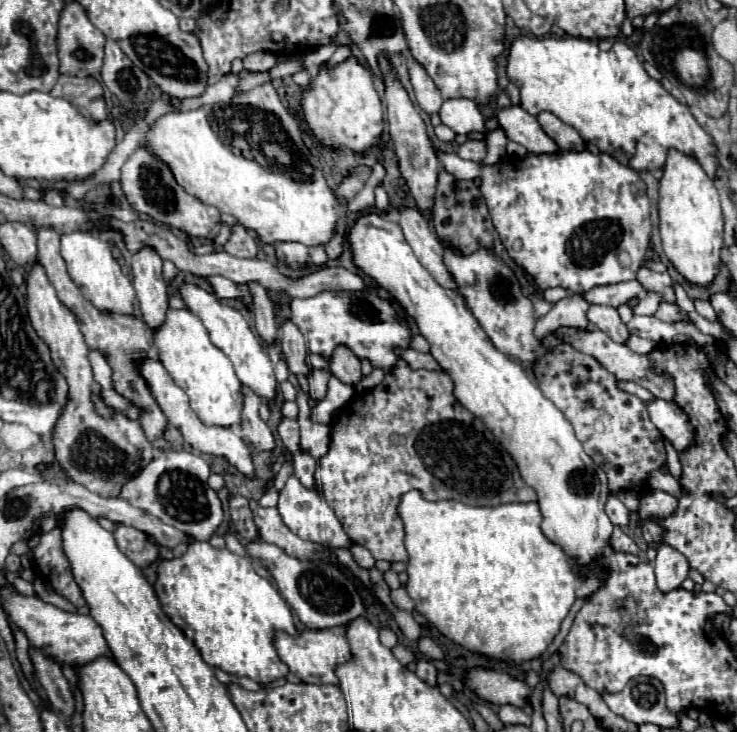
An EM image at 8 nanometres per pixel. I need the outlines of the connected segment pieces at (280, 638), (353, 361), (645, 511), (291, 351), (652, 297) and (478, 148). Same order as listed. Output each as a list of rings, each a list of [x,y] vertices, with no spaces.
[[[303,629],[295,637],[291,637],[285,631],[277,631],[273,637],[273,645],[279,659],[289,667],[289,671],[295,677],[299,677],[305,683],[317,683],[317,685],[323,683],[337,685],[337,675],[333,673],[333,667],[351,657],[347,641],[337,629]]]
[[[339,345],[331,359],[329,359],[329,367],[331,373],[343,381],[343,383],[351,383],[355,385],[361,379],[361,365],[359,365],[359,357],[345,345]]]
[[[649,491],[645,497],[641,497],[639,517],[667,517],[675,511],[677,499],[665,491]]]
[[[287,319],[283,325],[281,325],[281,345],[283,345],[283,353],[285,353],[285,361],[289,365],[289,371],[299,375],[309,375],[309,365],[305,363],[305,355],[307,355],[307,345],[305,345],[305,339],[299,331],[299,327]]]
[[[649,291],[641,297],[641,301],[639,301],[639,305],[635,307],[633,313],[635,315],[655,315],[659,303],[661,303],[661,295],[655,293],[655,291]]]
[[[465,141],[465,143],[459,147],[457,155],[459,155],[461,159],[469,159],[469,161],[481,163],[481,161],[485,159],[485,155],[487,155],[487,145],[485,145],[485,141]]]

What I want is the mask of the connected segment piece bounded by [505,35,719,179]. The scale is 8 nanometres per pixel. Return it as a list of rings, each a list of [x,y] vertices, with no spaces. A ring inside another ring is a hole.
[[[517,35],[509,47],[507,67],[505,73],[511,83],[515,83],[521,91],[521,107],[531,113],[539,115],[541,111],[555,113],[561,121],[571,125],[579,131],[579,135],[597,145],[599,151],[615,155],[619,163],[627,163],[635,171],[655,171],[661,169],[667,157],[667,151],[673,147],[681,153],[693,155],[705,169],[705,173],[713,179],[715,169],[719,165],[715,153],[717,147],[711,135],[695,121],[689,107],[679,103],[663,85],[651,79],[637,59],[635,51],[629,49],[625,43],[617,41],[609,51],[601,51],[597,41],[583,39],[583,37],[533,37],[533,35]]]

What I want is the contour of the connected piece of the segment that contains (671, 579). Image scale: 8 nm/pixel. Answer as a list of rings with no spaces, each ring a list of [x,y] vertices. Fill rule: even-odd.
[[[659,545],[657,549],[657,559],[655,559],[655,577],[657,577],[657,587],[663,593],[669,593],[673,589],[679,589],[681,583],[689,575],[689,563],[687,559],[675,551],[669,545]]]

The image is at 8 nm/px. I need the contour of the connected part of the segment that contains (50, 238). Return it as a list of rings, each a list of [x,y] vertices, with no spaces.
[[[39,227],[35,229],[37,235],[37,249],[39,249],[39,263],[45,267],[47,277],[51,279],[51,283],[57,289],[59,299],[75,313],[79,327],[85,335],[85,343],[89,347],[99,347],[99,351],[103,351],[107,355],[107,361],[111,363],[113,369],[113,379],[115,379],[115,389],[121,395],[127,395],[127,399],[131,399],[131,403],[135,403],[137,407],[141,407],[143,415],[141,415],[141,427],[145,431],[145,435],[149,437],[149,441],[155,447],[163,447],[163,431],[167,427],[167,419],[163,415],[163,411],[159,409],[159,405],[153,401],[147,385],[143,383],[141,375],[137,373],[135,361],[147,357],[147,351],[151,349],[151,331],[147,329],[145,321],[135,317],[135,315],[117,315],[117,313],[105,313],[99,311],[89,299],[85,299],[79,291],[79,287],[71,281],[67,269],[65,269],[65,261],[59,253],[59,233],[53,227]]]

